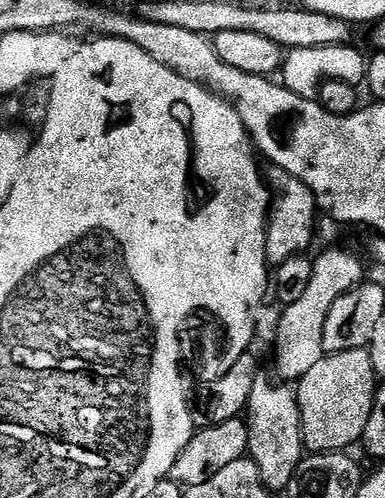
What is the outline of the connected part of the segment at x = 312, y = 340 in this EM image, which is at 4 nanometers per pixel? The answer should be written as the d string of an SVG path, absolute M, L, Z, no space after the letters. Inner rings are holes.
M327 249L320 257L314 258L313 279L309 283L309 288L297 299L297 303L289 303L282 310L279 317L279 326L275 329L275 369L278 380L283 383L297 383L305 375L309 375L309 370L316 363L321 363L325 356L323 351L323 340L325 339L325 319L329 319L329 311L341 295L345 295L351 289L364 284L363 261L351 249Z

